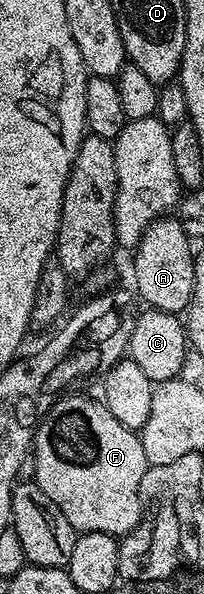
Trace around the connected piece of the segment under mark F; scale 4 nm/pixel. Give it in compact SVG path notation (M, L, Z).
M83 394L64 395L56 400L55 405L41 417L39 427L35 430L35 443L33 445L33 459L35 461L35 478L33 482L41 490L45 490L45 494L49 494L49 498L53 498L53 502L57 502L61 514L65 514L65 518L69 518L69 526L73 526L76 533L100 532L101 534L122 538L136 528L143 516L143 500L139 497L139 487L141 486L141 478L146 474L149 467L145 458L145 450L141 446L139 436L132 429L121 426L121 422L117 422L117 418L113 418L113 414L108 410L106 404L98 399L95 399L96 401L90 400L87 396L79 395Z

